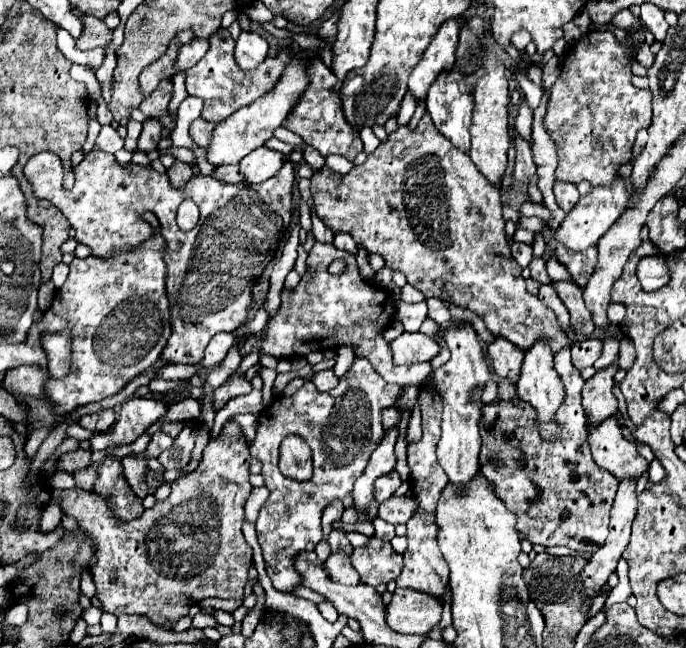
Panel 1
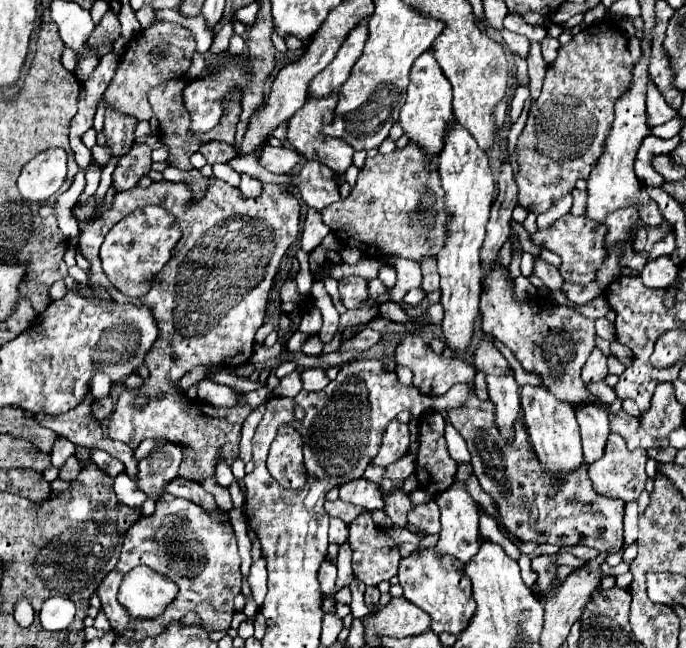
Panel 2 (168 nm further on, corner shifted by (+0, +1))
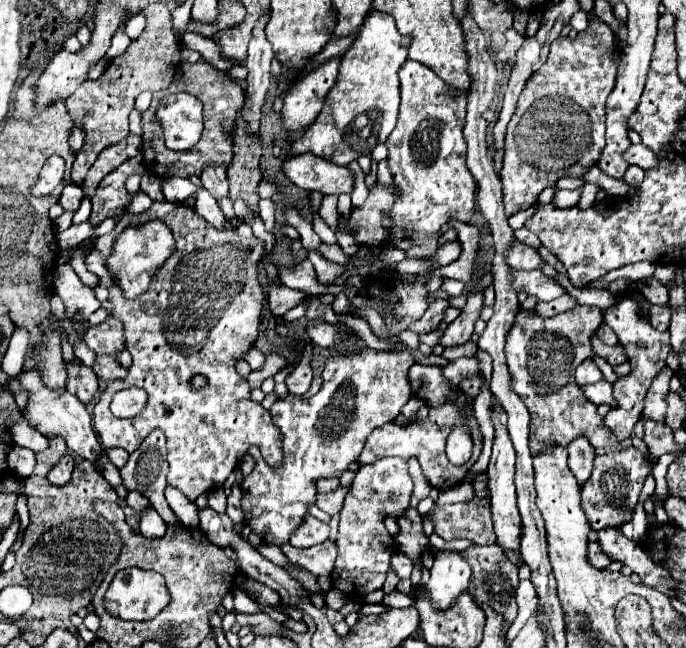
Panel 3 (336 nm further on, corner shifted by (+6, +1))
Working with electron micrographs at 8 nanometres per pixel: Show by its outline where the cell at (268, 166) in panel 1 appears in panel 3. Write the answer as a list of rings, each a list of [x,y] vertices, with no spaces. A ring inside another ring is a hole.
[[[301,154],[285,158],[283,162],[285,176],[299,188],[321,194],[351,194],[353,192],[353,174],[347,166],[337,166],[325,158],[313,154]]]

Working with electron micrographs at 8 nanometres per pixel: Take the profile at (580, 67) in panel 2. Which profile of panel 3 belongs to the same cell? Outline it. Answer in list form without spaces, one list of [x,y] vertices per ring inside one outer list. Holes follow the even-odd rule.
[[[589,20],[587,30],[579,32],[573,40],[559,38],[553,42],[547,62],[527,80],[521,98],[517,100],[517,110],[507,126],[501,170],[505,216],[513,216],[515,212],[535,206],[537,196],[545,188],[555,186],[559,178],[581,178],[589,166],[597,164],[597,158],[601,158],[601,150],[605,146],[605,100],[615,86],[617,66],[619,48],[615,44],[613,30],[601,20]]]

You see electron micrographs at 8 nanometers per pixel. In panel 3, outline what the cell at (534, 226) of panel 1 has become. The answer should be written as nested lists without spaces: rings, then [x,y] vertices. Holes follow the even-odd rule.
[[[582,188],[575,190],[557,190],[553,206],[575,206],[579,202]]]

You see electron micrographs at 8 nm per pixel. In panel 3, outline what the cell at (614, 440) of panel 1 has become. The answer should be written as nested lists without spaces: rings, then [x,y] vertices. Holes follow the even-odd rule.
[[[627,448],[621,452],[605,454],[595,458],[595,468],[591,478],[581,486],[581,508],[589,520],[589,526],[599,532],[603,528],[621,528],[631,520],[641,488],[651,474],[651,462],[637,448]]]

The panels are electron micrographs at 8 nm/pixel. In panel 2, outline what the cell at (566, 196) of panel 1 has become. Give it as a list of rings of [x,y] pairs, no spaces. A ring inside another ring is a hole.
[[[575,190],[575,192],[573,192],[573,206],[571,206],[571,214],[581,216],[581,214],[585,212],[585,200],[587,200],[587,194],[585,194],[585,192]]]

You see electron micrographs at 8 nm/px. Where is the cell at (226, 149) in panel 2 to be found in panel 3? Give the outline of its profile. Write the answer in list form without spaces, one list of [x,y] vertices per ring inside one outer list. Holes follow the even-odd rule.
[[[209,166],[203,170],[201,174],[201,184],[203,188],[217,200],[221,202],[221,198],[227,196],[229,192],[229,184],[227,184],[227,168],[225,166]]]

